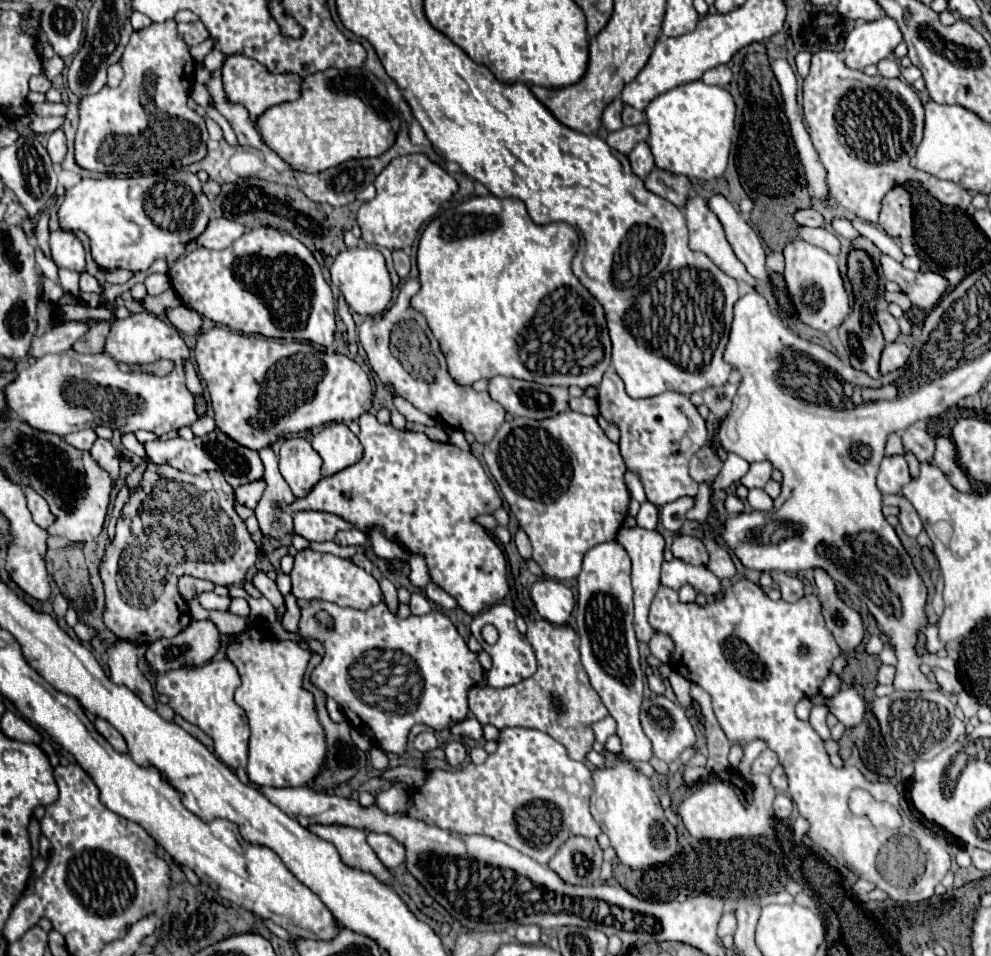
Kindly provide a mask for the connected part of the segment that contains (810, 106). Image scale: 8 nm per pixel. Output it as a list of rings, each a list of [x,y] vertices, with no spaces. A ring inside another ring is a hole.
[[[821,50],[821,52],[813,54],[811,72],[803,80],[803,114],[805,114],[805,122],[807,122],[807,128],[809,128],[811,142],[817,150],[819,162],[827,170],[825,182],[829,186],[831,196],[841,206],[851,210],[855,216],[859,216],[867,222],[877,222],[881,200],[887,194],[887,184],[905,184],[909,180],[921,182],[923,188],[935,200],[939,200],[945,206],[955,206],[955,208],[961,208],[961,210],[967,210],[971,206],[971,192],[967,192],[959,184],[949,182],[949,180],[939,180],[935,176],[929,176],[927,172],[921,172],[921,170],[909,166],[909,156],[913,156],[913,152],[915,152],[915,148],[917,148],[917,144],[923,136],[923,104],[921,104],[917,92],[909,84],[901,82],[899,78],[889,80],[889,78],[883,78],[879,74],[877,76],[867,76],[859,70],[849,70],[843,64],[839,54],[835,54],[831,50]],[[837,104],[839,104],[839,130],[837,130],[837,124],[835,124],[837,122],[835,120]]]

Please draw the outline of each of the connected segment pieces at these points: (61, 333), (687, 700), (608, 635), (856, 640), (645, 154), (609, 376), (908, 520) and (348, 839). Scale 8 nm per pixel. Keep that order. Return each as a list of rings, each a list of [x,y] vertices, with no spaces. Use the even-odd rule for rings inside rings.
[[[65,322],[65,324],[57,324],[57,326],[53,326],[51,332],[43,334],[41,338],[33,338],[29,354],[39,358],[39,356],[45,356],[49,352],[65,352],[89,328],[91,328],[91,322],[69,322],[69,324]]]
[[[673,672],[669,676],[669,684],[677,696],[677,702],[683,706],[683,708],[689,708],[691,706],[691,694],[689,694],[689,688],[691,688],[691,682],[689,680],[683,680],[683,676],[679,676],[677,672]]]
[[[617,538],[601,542],[585,554],[583,570],[577,582],[577,634],[581,638],[581,664],[591,680],[591,686],[601,696],[609,714],[617,720],[617,736],[623,744],[623,756],[635,762],[647,762],[653,756],[653,746],[639,724],[645,674],[639,664],[637,638],[633,630],[631,558]]]
[[[815,568],[813,576],[815,576],[815,594],[821,604],[825,626],[837,640],[841,654],[849,656],[863,642],[865,636],[861,616],[837,596],[835,580],[823,568]]]
[[[639,142],[629,152],[629,162],[631,162],[633,174],[637,174],[639,178],[645,178],[651,172],[651,168],[655,166],[653,164],[653,154],[651,154],[651,150],[649,150],[649,146],[645,142]]]
[[[609,366],[599,386],[597,404],[601,416],[619,428],[619,448],[625,466],[639,476],[645,494],[653,504],[667,504],[679,496],[697,494],[697,482],[689,476],[689,460],[707,442],[709,434],[705,420],[699,416],[689,396],[679,392],[665,392],[653,398],[635,400],[625,392],[625,384],[615,368]]]
[[[885,494],[883,496],[883,504],[885,506],[897,506],[899,508],[899,522],[903,526],[903,532],[907,536],[917,536],[923,530],[921,518],[917,514],[917,510],[913,508],[913,504],[903,496],[903,494]]]
[[[313,824],[309,826],[309,830],[319,838],[331,842],[337,848],[343,864],[347,864],[349,868],[371,872],[379,882],[393,884],[395,876],[375,856],[373,848],[367,844],[367,834],[363,830],[341,824]]]

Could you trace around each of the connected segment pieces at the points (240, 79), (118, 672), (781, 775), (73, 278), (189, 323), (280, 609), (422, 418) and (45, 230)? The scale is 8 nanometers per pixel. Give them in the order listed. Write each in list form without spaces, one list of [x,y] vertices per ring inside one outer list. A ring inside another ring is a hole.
[[[229,54],[223,68],[221,68],[221,78],[223,78],[223,92],[231,104],[241,104],[249,112],[249,120],[253,126],[257,126],[257,118],[269,110],[271,106],[297,100],[301,96],[301,82],[303,78],[293,72],[283,72],[283,74],[271,74],[263,64],[259,64],[255,58],[247,58],[243,54]]]
[[[117,640],[113,646],[107,648],[109,654],[109,678],[115,684],[127,686],[135,692],[149,708],[155,708],[155,696],[151,682],[139,672],[137,660],[143,656],[145,646],[131,644],[127,640]]]
[[[775,766],[775,768],[773,768],[773,772],[769,774],[769,778],[771,778],[771,784],[775,786],[775,790],[777,790],[777,792],[787,792],[789,782],[787,782],[787,774],[785,774],[783,766]]]
[[[59,268],[59,284],[65,294],[69,296],[79,296],[79,272]]]
[[[187,306],[167,308],[165,314],[167,314],[167,320],[183,334],[197,334],[201,330],[201,316]]]
[[[257,570],[257,572],[255,572],[255,576],[251,578],[251,584],[253,584],[253,586],[255,586],[255,588],[275,606],[275,610],[277,610],[279,616],[285,614],[285,600],[283,600],[283,596],[279,594],[275,582],[269,580],[267,574],[265,574],[263,570]]]
[[[399,396],[393,398],[393,406],[395,406],[409,422],[419,422],[419,424],[423,424],[423,426],[435,426],[435,424],[437,424],[431,416],[427,416],[427,414],[421,412],[421,410],[417,410],[413,404],[409,404],[407,400],[403,400],[403,398],[399,398]]]
[[[41,212],[39,226],[37,226],[37,246],[43,250],[43,254],[51,260],[51,252],[49,252],[49,214]]]

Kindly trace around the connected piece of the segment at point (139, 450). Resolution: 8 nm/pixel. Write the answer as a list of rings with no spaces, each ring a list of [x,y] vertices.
[[[121,432],[121,442],[123,442],[123,446],[125,446],[129,452],[133,452],[135,456],[147,460],[147,458],[143,456],[143,446],[137,442],[135,434],[131,434],[131,432]]]

